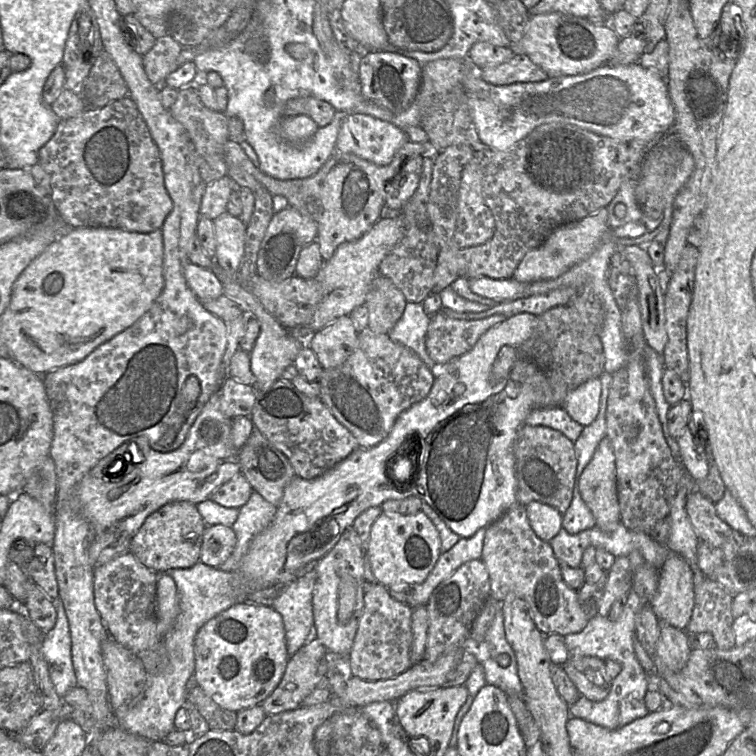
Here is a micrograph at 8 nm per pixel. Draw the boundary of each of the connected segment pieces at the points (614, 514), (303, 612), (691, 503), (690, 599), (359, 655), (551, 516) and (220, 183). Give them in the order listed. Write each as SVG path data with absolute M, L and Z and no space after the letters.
M604 437L579 478L582 499L592 512L596 526L606 533L620 525L615 456L612 444Z
M313 571L284 584L271 605L282 617L289 657L307 640L316 639L312 608L314 583Z
M691 492L687 497L686 512L700 540L722 548L734 530L721 520L715 504L699 492Z
M670 551L661 567L658 590L650 603L659 621L686 630L694 607L694 573L677 552Z
M375 584L364 593L364 608L348 661L352 676L363 680L393 678L411 667L412 608L393 599L388 588Z
M531 502L525 509L532 530L541 540L549 542L562 528L563 514L555 508L540 502Z
M228 176L207 185L200 207L200 217L215 220L227 212L230 194L236 191L237 183Z

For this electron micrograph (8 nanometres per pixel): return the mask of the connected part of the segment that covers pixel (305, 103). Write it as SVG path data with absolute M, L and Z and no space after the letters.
M312 96L290 99L282 108L282 117L305 115L323 128L333 119L336 110L327 102Z

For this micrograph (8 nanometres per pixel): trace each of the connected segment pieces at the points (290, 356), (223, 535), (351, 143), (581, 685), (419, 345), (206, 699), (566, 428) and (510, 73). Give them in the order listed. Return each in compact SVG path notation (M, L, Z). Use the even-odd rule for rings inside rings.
M228 283L223 293L240 305L244 311L243 315L255 318L260 326L260 332L253 349L250 353L240 348L235 352L228 366L227 376L242 384L252 385L256 390L265 389L280 379L287 366L293 365L298 353L304 345L307 345L307 342L279 324L265 311L258 300L240 285Z
M207 525L201 545L200 562L210 567L219 567L232 554L236 543L236 535L232 527Z
M348 114L337 134L335 149L386 166L407 140L405 131L390 122L364 114Z
M575 656L561 666L581 696L598 702L609 694L612 680L602 659L594 656Z
M407 302L394 327L387 333L389 338L411 349L430 369L436 364L426 349L426 334L431 315L424 312L422 303Z
M198 684L188 690L186 700L197 708L206 720L210 730L226 731L235 729L236 712L218 705Z
M562 406L536 408L528 415L526 424L546 426L555 429L573 443L580 436L584 428L570 417Z
M514 54L513 57L498 66L477 69L481 78L492 85L502 86L524 82L541 82L548 77L547 73L535 65L526 55Z

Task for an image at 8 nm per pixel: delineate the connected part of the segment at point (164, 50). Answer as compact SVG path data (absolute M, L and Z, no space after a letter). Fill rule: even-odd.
M171 36L157 38L152 49L143 55L143 67L149 81L162 85L165 78L175 71L182 46Z

